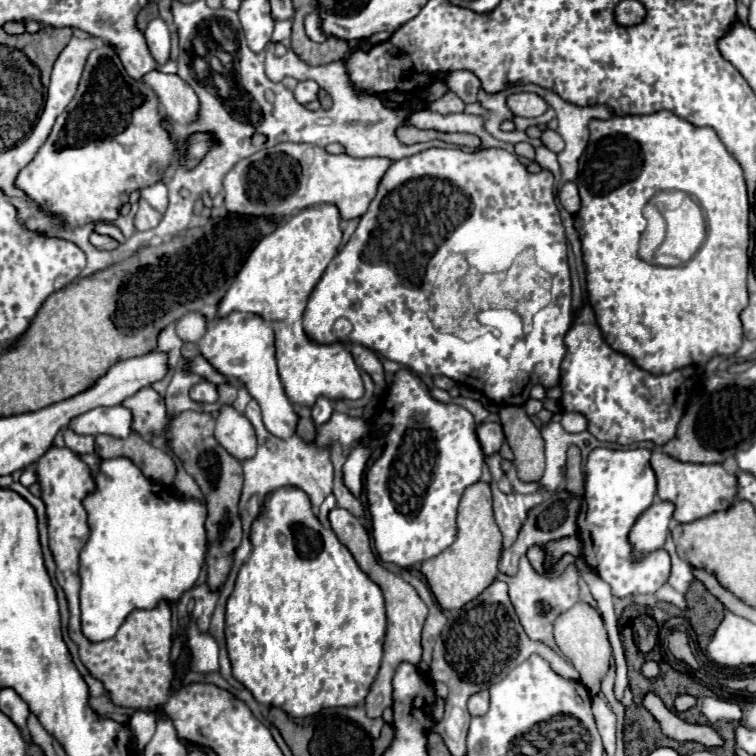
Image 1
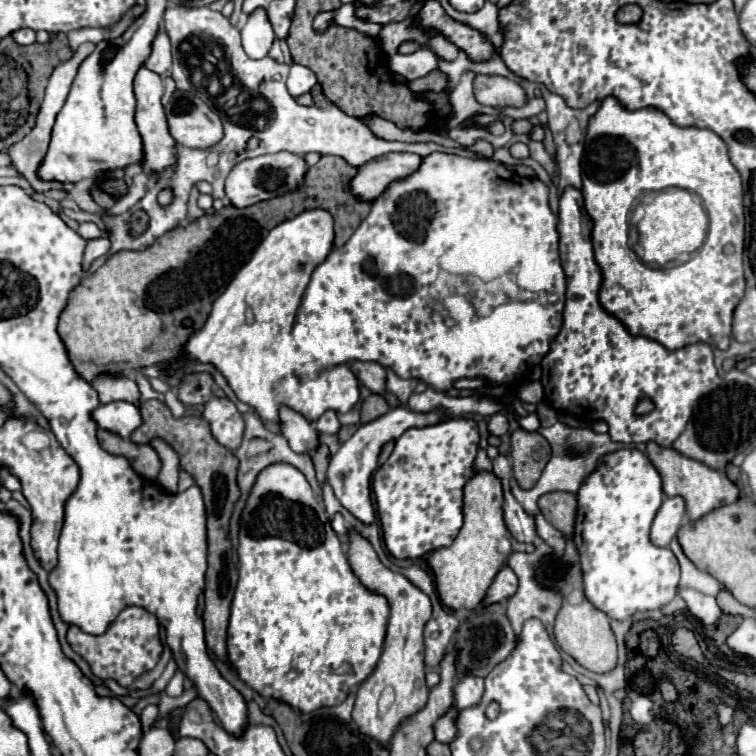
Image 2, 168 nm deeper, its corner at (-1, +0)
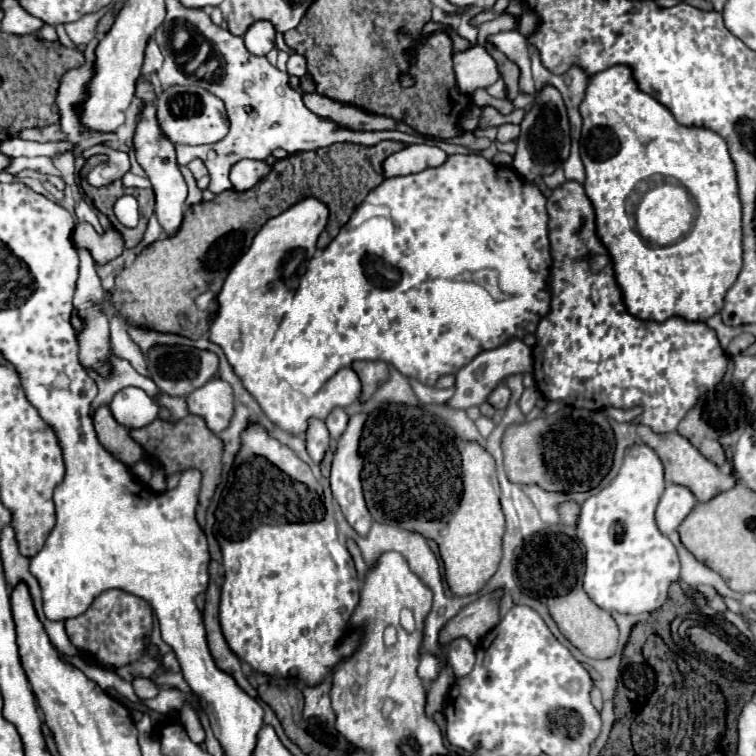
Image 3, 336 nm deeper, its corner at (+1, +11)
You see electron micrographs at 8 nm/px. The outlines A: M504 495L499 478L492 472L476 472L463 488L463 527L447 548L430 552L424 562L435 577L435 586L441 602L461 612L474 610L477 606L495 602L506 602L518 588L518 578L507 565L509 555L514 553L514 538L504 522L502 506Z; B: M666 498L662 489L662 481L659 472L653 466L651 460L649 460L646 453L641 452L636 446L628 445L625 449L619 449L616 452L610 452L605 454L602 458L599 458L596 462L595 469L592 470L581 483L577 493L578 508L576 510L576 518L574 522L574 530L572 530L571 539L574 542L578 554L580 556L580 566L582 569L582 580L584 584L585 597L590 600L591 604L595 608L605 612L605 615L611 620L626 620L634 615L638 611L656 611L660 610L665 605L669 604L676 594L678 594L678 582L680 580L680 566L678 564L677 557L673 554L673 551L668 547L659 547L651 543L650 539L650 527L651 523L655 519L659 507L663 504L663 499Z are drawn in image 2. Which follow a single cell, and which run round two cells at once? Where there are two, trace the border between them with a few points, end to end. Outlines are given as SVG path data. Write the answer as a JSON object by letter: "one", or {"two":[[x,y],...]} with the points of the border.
{"A":{"two":[[506,562],[494,575],[481,602],[482,604]]},"B":"one"}

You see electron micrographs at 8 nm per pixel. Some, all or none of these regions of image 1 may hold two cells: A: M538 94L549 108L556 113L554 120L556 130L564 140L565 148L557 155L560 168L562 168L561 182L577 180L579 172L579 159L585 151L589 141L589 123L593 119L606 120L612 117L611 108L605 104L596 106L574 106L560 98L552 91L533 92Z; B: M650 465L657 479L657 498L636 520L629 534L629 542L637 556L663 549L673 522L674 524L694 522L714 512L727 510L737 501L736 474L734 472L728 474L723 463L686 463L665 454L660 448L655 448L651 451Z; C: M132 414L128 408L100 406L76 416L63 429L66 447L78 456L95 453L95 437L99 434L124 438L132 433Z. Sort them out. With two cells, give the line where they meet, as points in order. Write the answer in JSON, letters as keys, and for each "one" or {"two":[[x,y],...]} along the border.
{"A":"one","B":{"two":[[657,498],[670,501],[674,505],[673,521]]},"C":{"two":[[68,427],[78,433],[95,436]]}}

